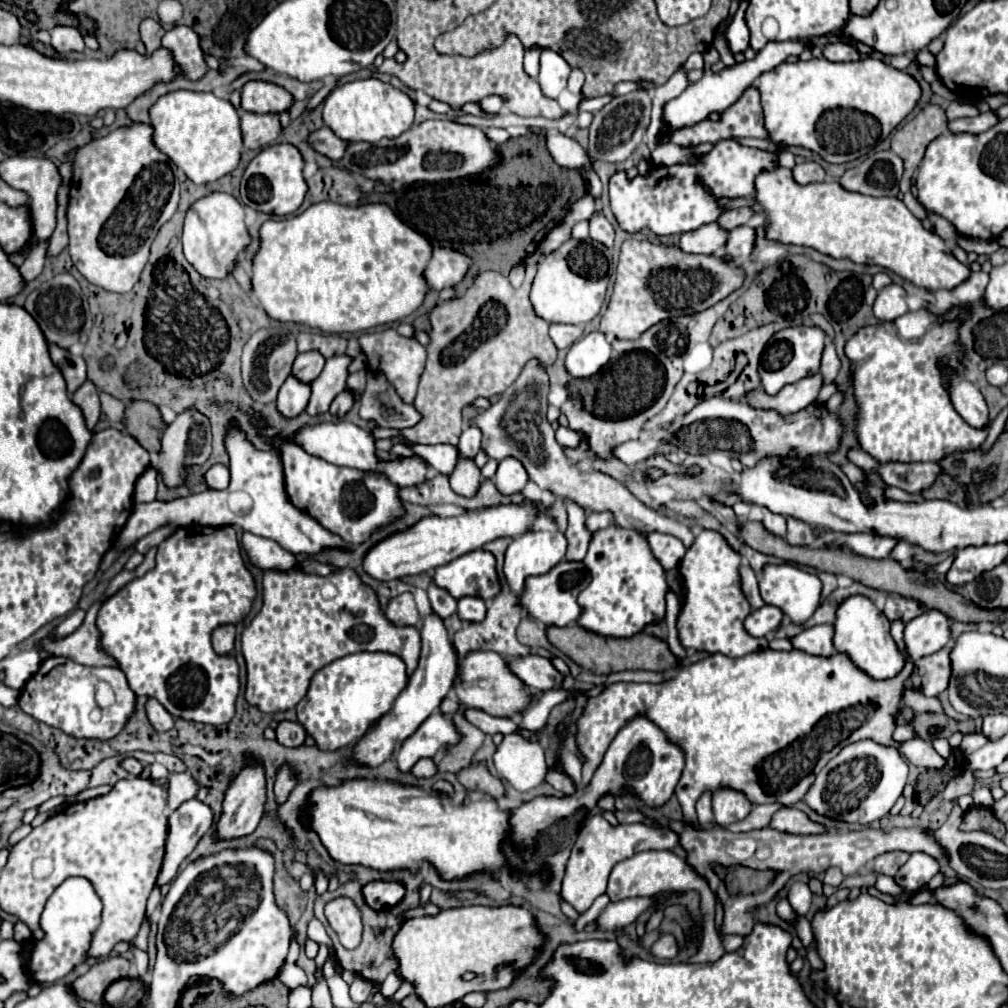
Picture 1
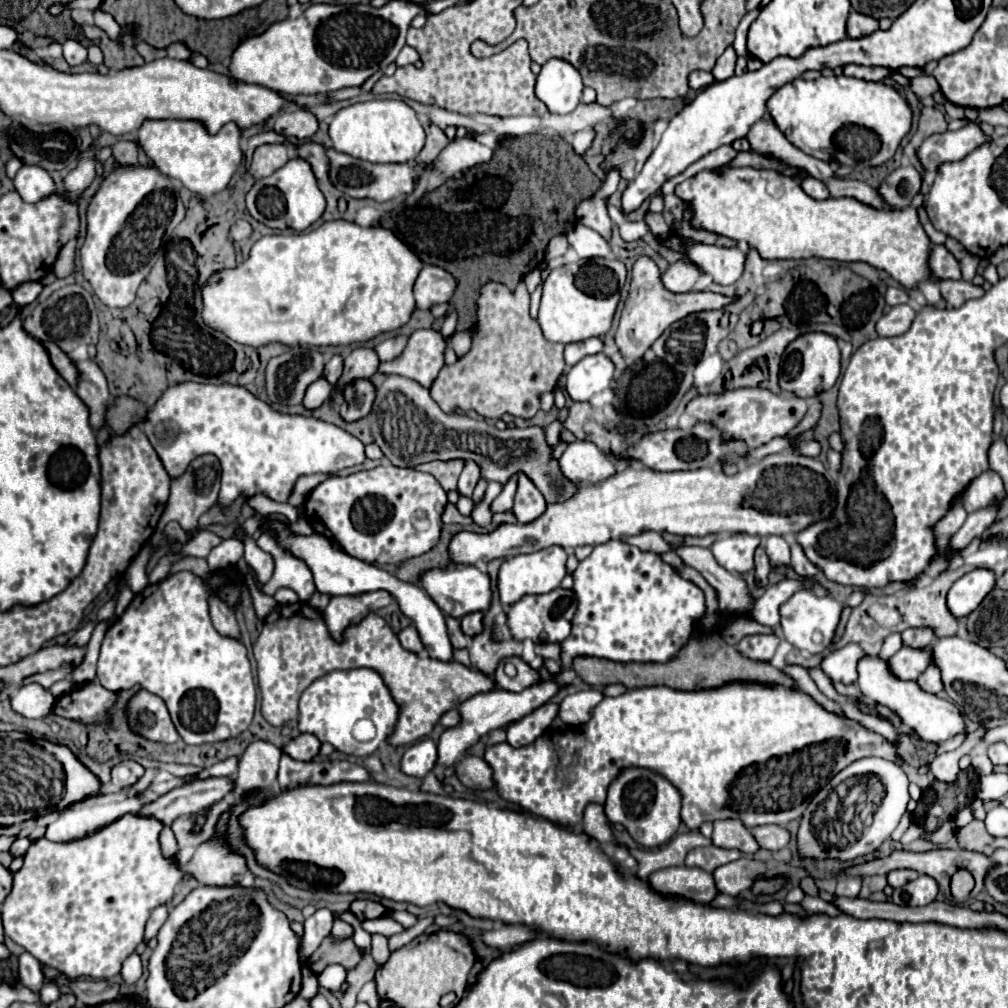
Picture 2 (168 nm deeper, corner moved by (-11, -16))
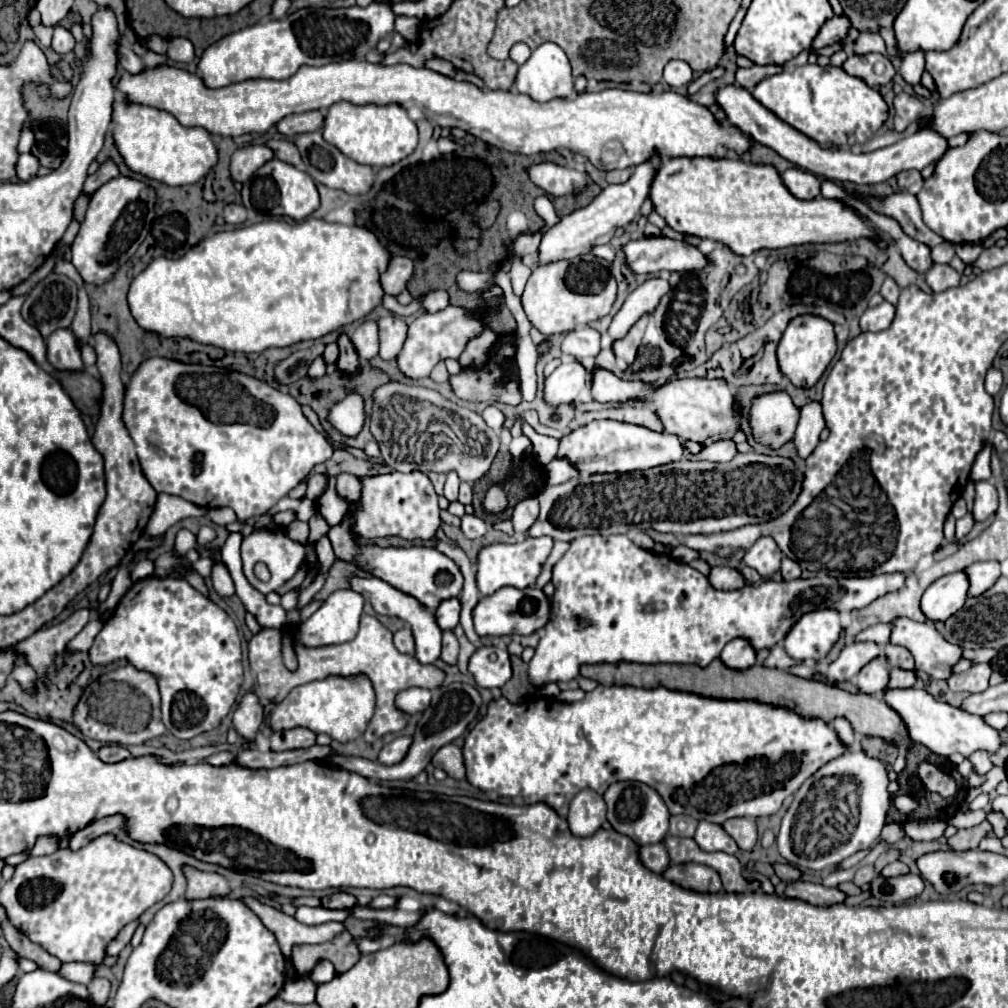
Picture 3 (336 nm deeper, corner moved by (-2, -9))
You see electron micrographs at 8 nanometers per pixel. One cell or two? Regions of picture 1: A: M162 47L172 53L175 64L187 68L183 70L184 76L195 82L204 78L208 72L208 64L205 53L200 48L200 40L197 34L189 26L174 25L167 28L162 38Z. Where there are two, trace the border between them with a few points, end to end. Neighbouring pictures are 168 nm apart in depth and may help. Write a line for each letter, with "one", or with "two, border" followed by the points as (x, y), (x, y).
A: one

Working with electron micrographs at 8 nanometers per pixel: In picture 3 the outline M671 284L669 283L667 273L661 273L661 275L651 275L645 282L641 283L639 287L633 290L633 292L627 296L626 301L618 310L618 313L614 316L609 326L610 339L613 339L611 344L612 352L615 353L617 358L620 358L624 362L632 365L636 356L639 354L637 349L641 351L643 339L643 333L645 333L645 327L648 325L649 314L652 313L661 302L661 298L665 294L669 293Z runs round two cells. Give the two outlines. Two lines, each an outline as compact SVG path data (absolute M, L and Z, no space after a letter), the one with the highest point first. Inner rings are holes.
M667 273L651 275L645 282L627 296L626 301L618 310L609 326L610 339L622 339L629 328L638 321L641 316L650 314L661 302L661 298L669 293L671 284Z
M648 314L641 316L641 318L629 328L625 337L612 342L610 347L617 358L620 358L629 365L634 363L636 356L639 354L637 349L640 351L642 349L641 339L644 337L645 327L648 326L648 319Z

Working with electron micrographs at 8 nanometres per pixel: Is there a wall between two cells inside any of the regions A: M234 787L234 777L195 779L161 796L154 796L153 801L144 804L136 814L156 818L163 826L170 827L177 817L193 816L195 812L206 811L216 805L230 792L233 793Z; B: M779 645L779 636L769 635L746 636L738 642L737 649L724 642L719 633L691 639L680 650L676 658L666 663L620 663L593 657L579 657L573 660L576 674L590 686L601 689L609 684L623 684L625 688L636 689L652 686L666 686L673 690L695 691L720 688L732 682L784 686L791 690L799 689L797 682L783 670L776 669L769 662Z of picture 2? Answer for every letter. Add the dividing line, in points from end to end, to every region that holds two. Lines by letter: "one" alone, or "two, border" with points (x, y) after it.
A: one
B: two, border (736, 649), (750, 659), (766, 661), (768, 663)

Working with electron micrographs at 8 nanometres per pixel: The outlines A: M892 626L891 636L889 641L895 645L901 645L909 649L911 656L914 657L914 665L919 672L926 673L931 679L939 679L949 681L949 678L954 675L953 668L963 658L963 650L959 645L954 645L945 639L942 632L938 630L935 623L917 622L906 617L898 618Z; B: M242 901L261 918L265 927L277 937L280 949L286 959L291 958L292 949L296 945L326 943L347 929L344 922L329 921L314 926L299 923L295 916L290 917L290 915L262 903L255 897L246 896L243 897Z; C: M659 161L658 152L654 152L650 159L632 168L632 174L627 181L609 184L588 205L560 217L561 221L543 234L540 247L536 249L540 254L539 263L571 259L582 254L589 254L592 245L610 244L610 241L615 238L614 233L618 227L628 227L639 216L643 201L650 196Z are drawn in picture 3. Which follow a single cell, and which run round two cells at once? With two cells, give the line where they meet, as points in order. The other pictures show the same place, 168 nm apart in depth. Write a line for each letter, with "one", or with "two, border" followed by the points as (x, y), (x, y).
A: one
B: one
C: one

